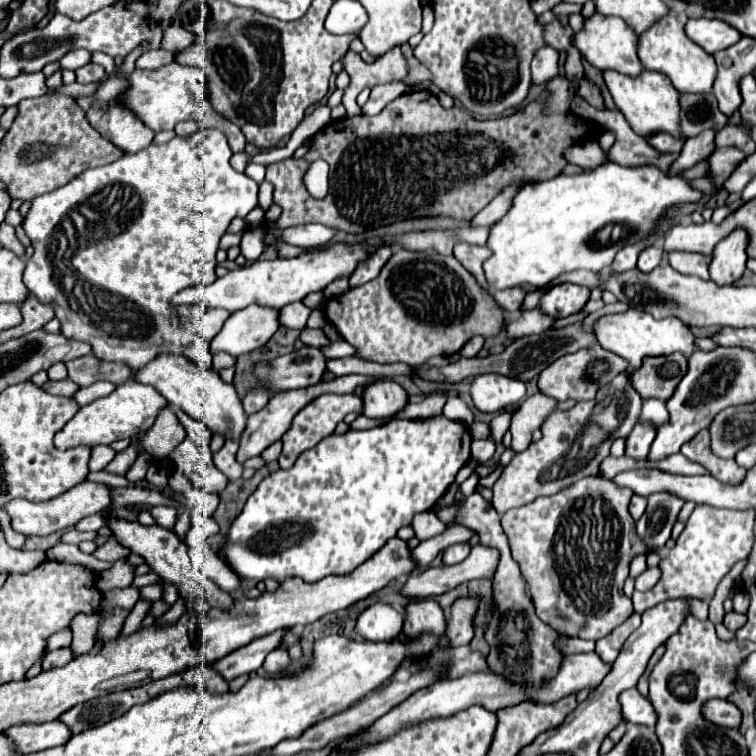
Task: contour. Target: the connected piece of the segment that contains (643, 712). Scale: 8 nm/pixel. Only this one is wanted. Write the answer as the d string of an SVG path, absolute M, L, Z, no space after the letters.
M636 688L624 690L620 694L620 712L622 718L632 724L644 724L644 726L656 724L656 714L650 700L646 700Z

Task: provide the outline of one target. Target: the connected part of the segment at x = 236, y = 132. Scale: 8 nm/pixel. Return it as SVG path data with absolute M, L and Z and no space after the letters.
M176 62L156 68L156 70L136 68L128 76L128 88L120 94L120 104L126 106L130 112L134 112L134 116L140 118L154 132L174 130L174 126L182 120L196 120L202 128L222 130L228 138L232 152L246 152L246 138L244 138L242 130L212 110L212 106L208 102L206 78L204 78L204 72L198 68L180 66Z

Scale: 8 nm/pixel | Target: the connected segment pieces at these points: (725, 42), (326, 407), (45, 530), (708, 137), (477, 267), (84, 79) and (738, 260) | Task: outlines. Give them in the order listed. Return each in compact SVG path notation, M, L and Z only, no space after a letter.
M688 18L686 22L686 36L702 46L708 54L716 54L718 50L730 48L742 36L734 26L722 20L708 20L708 18Z
M350 392L350 394L326 394L326 396L320 396L320 398L312 400L308 406L304 406L304 408L296 414L296 418L294 418L294 422L292 422L292 428L282 436L284 448L282 448L282 454L280 454L280 458L278 458L280 468L290 468L290 466L294 466L296 458L298 458L304 450L316 446L322 438L334 434L338 422L342 422L346 414L350 414L350 412L362 414L362 408L364 408L364 400L362 400L362 396L356 394L356 392Z
M82 482L66 494L60 494L58 498L46 500L46 502L30 502L30 500L10 500L6 506L2 506L10 516L12 530L24 534L24 536L48 536L56 530L72 528L78 520L90 514L98 514L110 506L110 486L98 484L98 482Z
M706 130L704 134L698 134L696 138L686 138L684 148L680 156L672 162L668 176L682 176L682 170L688 170L690 166L706 160L714 152L714 132Z
M458 242L454 246L454 256L458 258L458 262L470 270L476 280L482 284L482 288L488 290L488 284L486 284L486 278L484 278L484 272L482 272L482 264L486 258L490 258L490 250L486 246L472 246L472 244L466 244L466 242Z
M90 62L90 64L86 64L86 66L82 66L82 68L76 70L76 80L82 82L82 84L98 82L98 80L104 78L104 74L106 74L106 70L100 64L92 64Z
M738 228L732 230L724 240L718 242L712 254L712 264L710 264L710 276L714 282L722 284L734 284L744 268L746 268L746 242L748 234Z

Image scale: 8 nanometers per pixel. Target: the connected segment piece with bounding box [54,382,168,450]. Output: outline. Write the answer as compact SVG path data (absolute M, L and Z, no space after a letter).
M126 382L116 386L116 390L104 398L98 398L86 406L82 406L72 420L54 436L54 446L58 450L68 450L74 446L98 446L98 444L112 444L122 438L132 438L140 430L148 430L156 414L162 406L166 406L166 398L154 390L154 386L140 384L140 382Z

